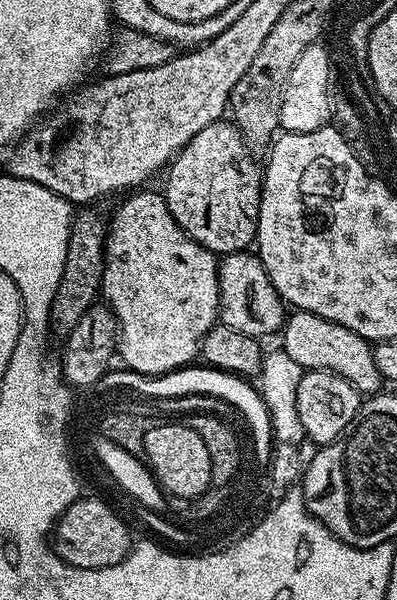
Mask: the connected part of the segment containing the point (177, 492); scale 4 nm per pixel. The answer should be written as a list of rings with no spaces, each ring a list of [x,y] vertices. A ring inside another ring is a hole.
[[[184,422],[161,423],[150,426],[145,439],[145,458],[152,475],[163,492],[177,499],[193,499],[211,487],[211,457],[207,457],[207,445],[195,429],[186,427]]]

